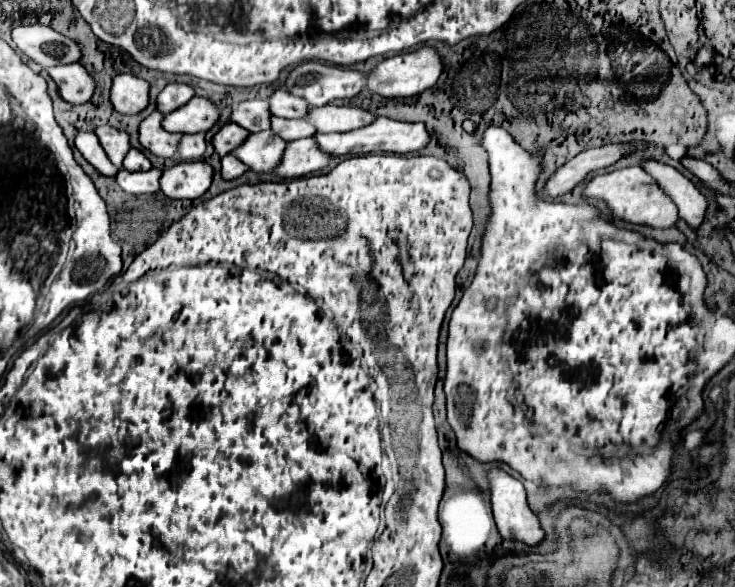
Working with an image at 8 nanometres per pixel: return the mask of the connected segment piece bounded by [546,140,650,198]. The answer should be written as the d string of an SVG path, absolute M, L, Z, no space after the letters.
M630 140L630 142L616 142L616 144L606 144L600 148L584 150L570 162L566 162L562 168L558 168L558 172L548 180L546 196L556 198L560 194L566 194L578 184L582 184L588 178L588 174L608 168L616 164L620 158L636 154L640 148L648 148L648 146L650 142Z

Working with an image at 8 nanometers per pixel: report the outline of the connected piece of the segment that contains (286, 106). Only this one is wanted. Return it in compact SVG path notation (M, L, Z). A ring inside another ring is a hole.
M280 88L270 96L270 110L280 118L306 118L306 110L310 110L310 106L308 102L302 102L302 98Z

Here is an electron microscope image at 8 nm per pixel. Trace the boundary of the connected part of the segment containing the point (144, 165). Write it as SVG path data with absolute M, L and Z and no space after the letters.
M130 148L130 152L128 152L126 158L124 158L124 168L130 170L130 172L150 170L152 164L150 164L150 160L146 158L144 152L140 152L140 150L136 150L136 148Z

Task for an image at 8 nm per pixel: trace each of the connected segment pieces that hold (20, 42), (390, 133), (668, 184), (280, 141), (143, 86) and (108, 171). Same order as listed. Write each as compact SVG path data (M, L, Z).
M32 24L18 26L12 30L12 40L30 60L40 64L42 68L80 62L82 52L78 42L62 36L52 26Z
M378 118L370 126L344 132L344 134L316 134L314 136L318 146L334 156L346 156L346 154L370 154L370 152L394 152L394 154L408 154L416 152L428 146L430 134L424 128L422 122L400 122L400 120L390 120L390 118Z
M642 160L640 164L648 174L652 174L658 180L662 190L674 200L674 204L678 206L680 218L686 220L692 228L698 228L704 220L708 200L696 188L696 184L686 176L682 176L676 168L660 164L656 160Z
M266 130L266 132L250 134L248 140L232 154L240 158L244 164L248 164L252 170L270 174L278 168L286 144L288 142L284 138L278 138L278 134L274 134L272 130Z
M118 74L112 82L110 100L120 114L138 114L148 106L150 82L132 74Z
M80 132L78 136L76 136L76 148L82 152L82 156L100 172L100 174L104 174L104 176L112 176L114 178L114 174L118 174L118 168L106 158L106 154L104 154L104 148L100 146L100 142L98 142L98 136L94 134L94 132Z

